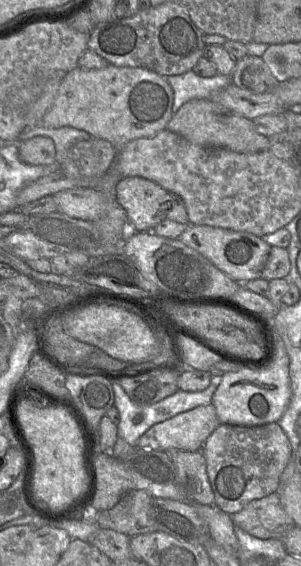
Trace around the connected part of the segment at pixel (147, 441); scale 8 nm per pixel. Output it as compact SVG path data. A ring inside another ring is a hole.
M212 403L198 406L153 425L139 438L138 447L156 451L199 451L219 425Z

